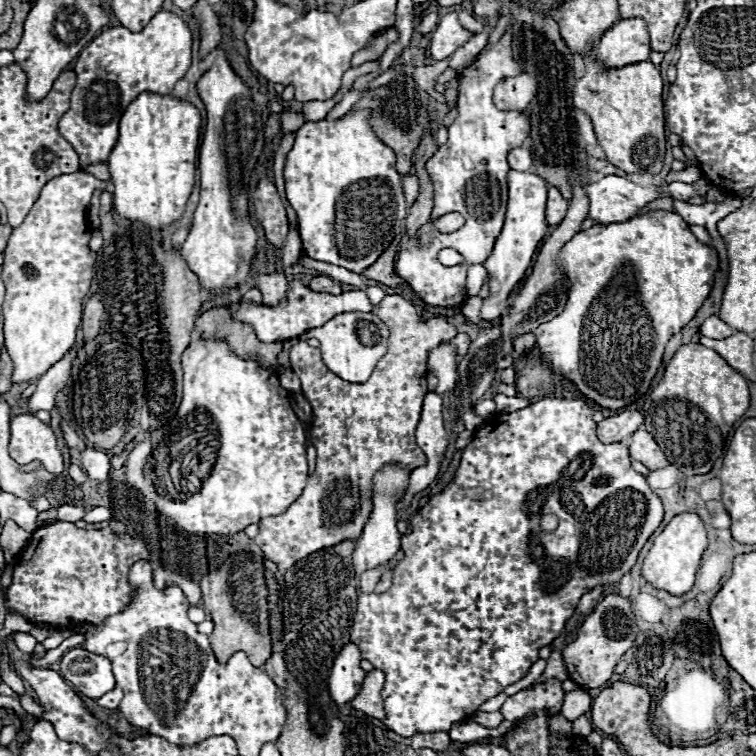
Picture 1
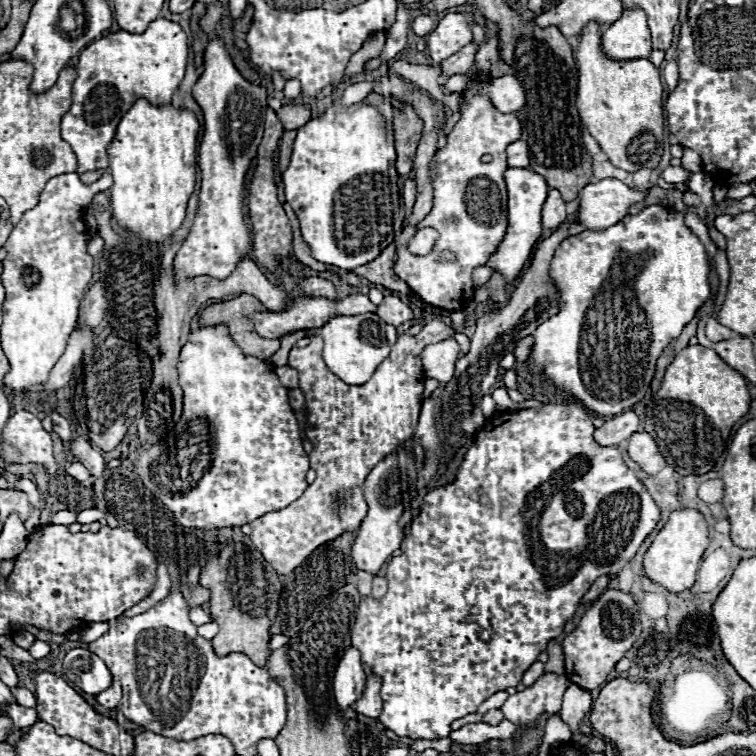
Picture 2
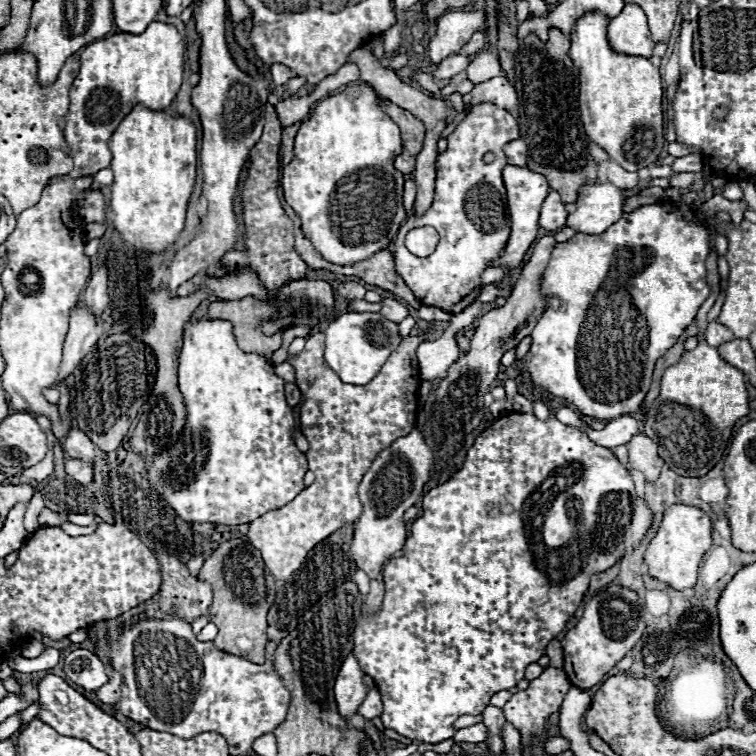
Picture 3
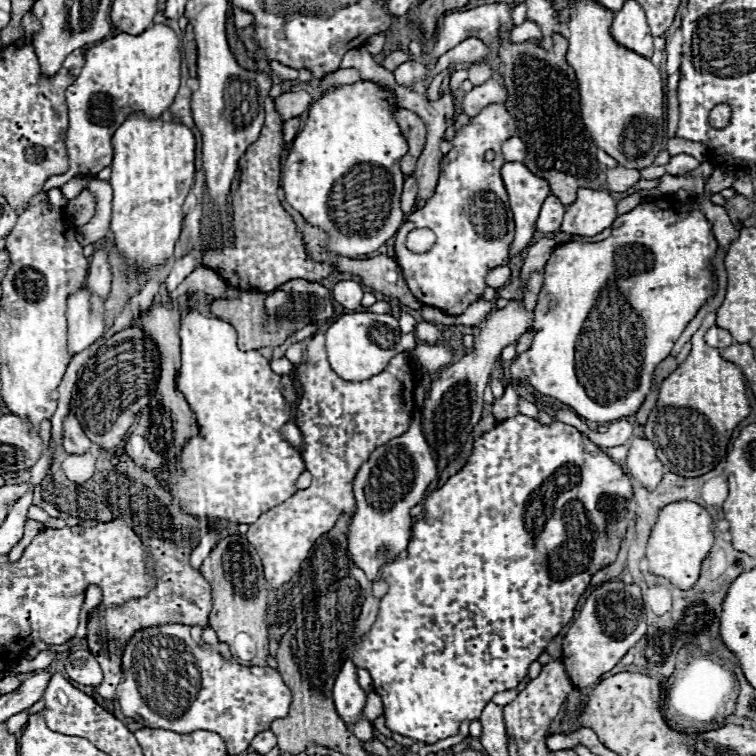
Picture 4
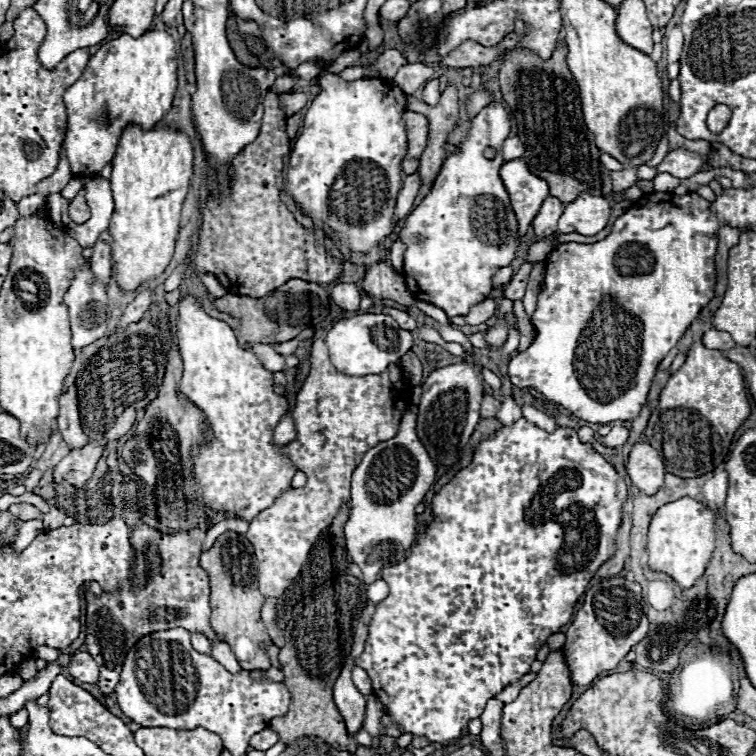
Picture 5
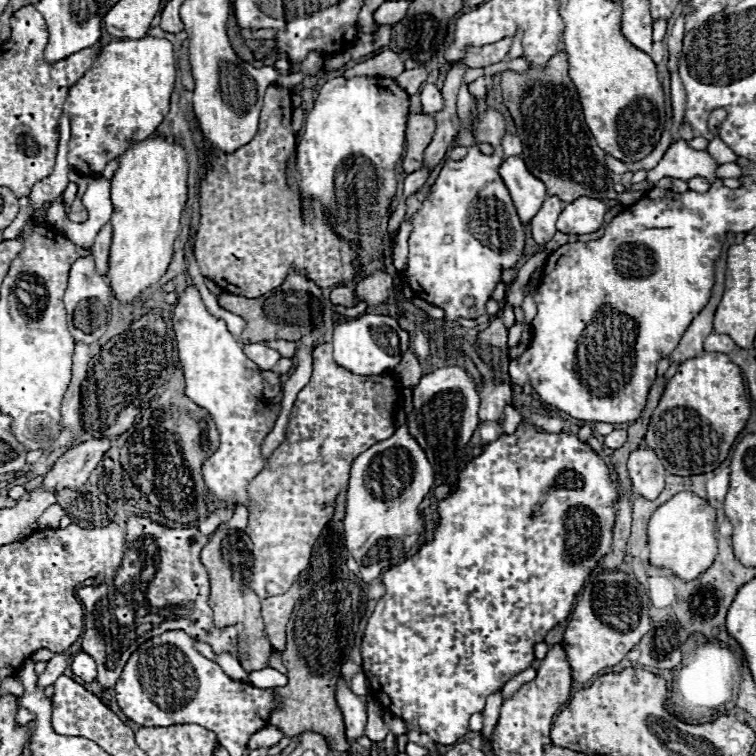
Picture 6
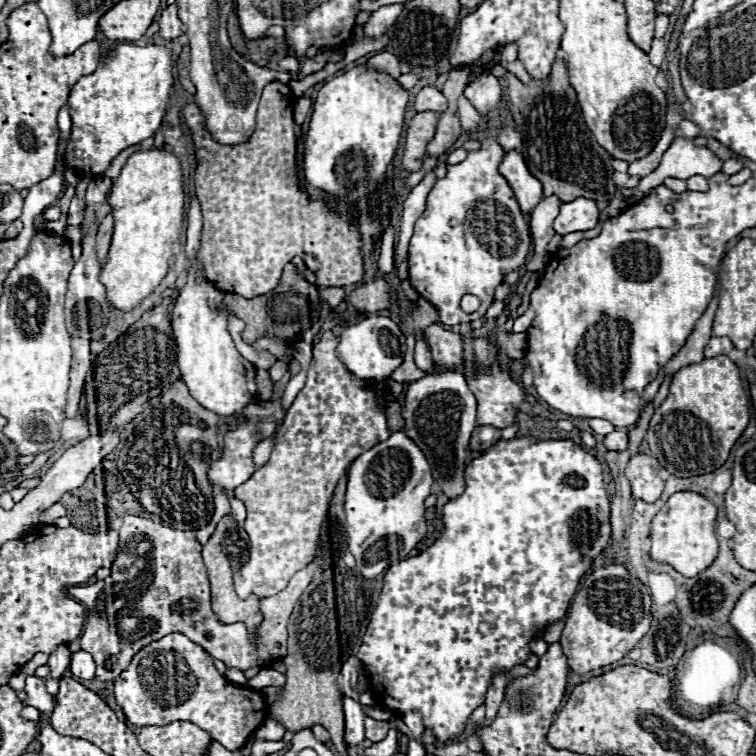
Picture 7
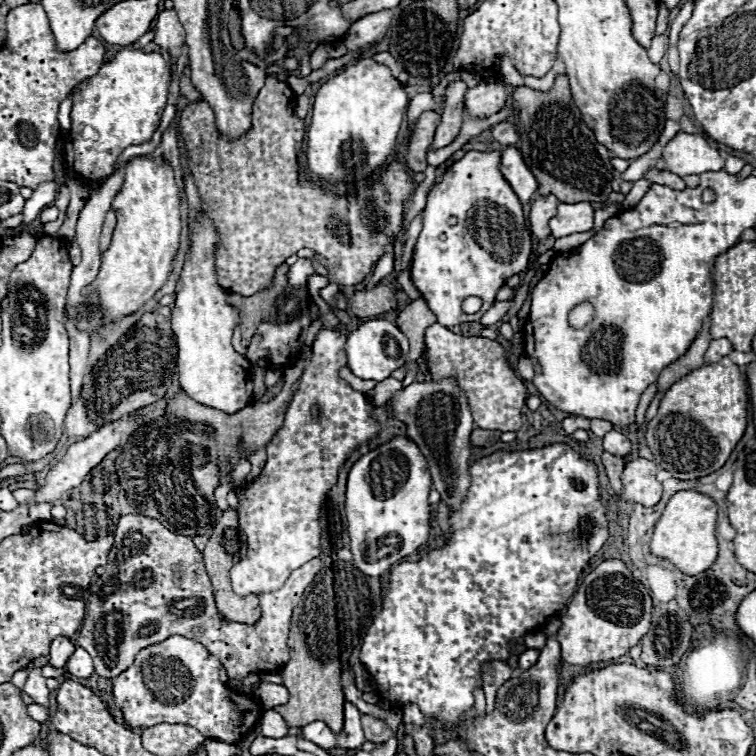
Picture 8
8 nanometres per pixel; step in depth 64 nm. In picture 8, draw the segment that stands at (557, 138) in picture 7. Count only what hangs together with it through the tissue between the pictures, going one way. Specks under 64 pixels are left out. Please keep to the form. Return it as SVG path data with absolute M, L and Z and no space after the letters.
M558 74L554 86L548 92L540 92L528 86L512 88L512 106L518 112L520 152L536 176L542 196L554 194L560 202L606 202L612 188L612 164L610 152L596 142L592 130L582 122L580 110L572 100L566 74Z

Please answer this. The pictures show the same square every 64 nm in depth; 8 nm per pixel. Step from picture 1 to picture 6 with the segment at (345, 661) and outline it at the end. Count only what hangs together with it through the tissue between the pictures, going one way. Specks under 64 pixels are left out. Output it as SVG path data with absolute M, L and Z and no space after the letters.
M340 678L336 684L336 700L338 700L338 706L344 714L346 738L348 740L360 738L364 734L364 726L366 726L366 702L364 702L364 698L354 694L352 688L346 684L346 680Z

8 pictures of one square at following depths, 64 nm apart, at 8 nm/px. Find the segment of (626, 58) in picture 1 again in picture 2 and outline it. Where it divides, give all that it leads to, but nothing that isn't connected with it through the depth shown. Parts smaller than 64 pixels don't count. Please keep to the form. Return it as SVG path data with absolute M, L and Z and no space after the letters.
M626 10L620 20L616 20L606 32L602 34L602 52L616 62L622 60L636 60L636 58L648 58L652 52L652 42L650 42L650 30L646 24L646 16L642 10Z

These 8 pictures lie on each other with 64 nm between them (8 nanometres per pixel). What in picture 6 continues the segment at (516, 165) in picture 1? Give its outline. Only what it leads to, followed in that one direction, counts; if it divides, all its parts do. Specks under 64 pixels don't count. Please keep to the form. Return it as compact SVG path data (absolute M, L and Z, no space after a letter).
M506 134L506 136L504 136L502 148L504 148L504 158L520 156L520 154L522 154L522 142L520 142L518 136L512 136L512 134Z

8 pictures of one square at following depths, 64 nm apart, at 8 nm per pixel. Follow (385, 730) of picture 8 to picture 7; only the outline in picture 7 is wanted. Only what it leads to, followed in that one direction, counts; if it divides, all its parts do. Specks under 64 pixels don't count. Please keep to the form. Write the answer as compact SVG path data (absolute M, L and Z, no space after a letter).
M366 716L366 738L372 742L380 742L386 738L390 730L390 724L384 720L374 720L370 716Z

